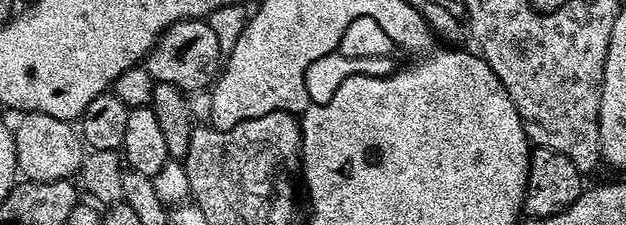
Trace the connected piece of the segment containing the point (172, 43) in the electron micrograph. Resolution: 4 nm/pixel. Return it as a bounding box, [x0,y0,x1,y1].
[144,19,223,93]

